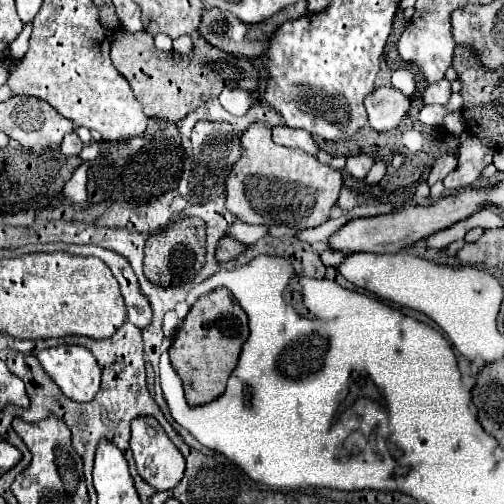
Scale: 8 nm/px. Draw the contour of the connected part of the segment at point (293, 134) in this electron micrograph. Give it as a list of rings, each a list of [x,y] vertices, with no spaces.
[[[284,125],[284,127],[272,127],[272,133],[274,133],[274,141],[278,145],[300,149],[300,151],[310,153],[310,155],[316,155],[318,153],[318,145],[316,145],[314,137],[308,131],[290,129],[290,127]]]

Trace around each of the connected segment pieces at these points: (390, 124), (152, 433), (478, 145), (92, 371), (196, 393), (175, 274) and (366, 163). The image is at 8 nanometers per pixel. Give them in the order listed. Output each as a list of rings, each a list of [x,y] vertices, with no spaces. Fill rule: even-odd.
[[[378,87],[364,105],[368,111],[370,127],[376,131],[392,131],[406,117],[410,99],[394,87]]]
[[[142,417],[134,419],[132,423],[132,439],[130,439],[130,449],[134,453],[134,461],[138,467],[138,475],[156,491],[168,491],[174,489],[182,477],[184,477],[184,457],[182,453],[174,447],[174,443],[166,437],[164,429],[158,425],[156,419],[152,417]]]
[[[464,131],[460,135],[460,155],[458,155],[458,165],[452,173],[446,175],[444,179],[444,187],[448,191],[456,191],[462,187],[468,187],[472,181],[478,179],[478,175],[482,173],[482,169],[486,165],[492,163],[492,149],[482,145],[482,141]]]
[[[60,345],[44,349],[36,357],[46,375],[68,399],[86,403],[96,397],[100,389],[100,367],[88,349],[78,345]]]
[[[226,287],[200,297],[192,305],[170,347],[170,363],[182,379],[188,405],[198,407],[222,395],[228,377],[238,363],[240,349],[246,337],[248,337],[246,313],[240,309],[238,301]]]
[[[196,217],[182,219],[172,227],[166,227],[162,233],[152,235],[146,241],[144,253],[144,275],[150,283],[158,287],[178,287],[194,279],[194,275],[202,269],[206,255],[206,233],[204,221]]]
[[[356,155],[356,157],[348,157],[346,159],[346,171],[354,177],[354,179],[364,179],[366,173],[372,167],[372,159],[366,155]]]

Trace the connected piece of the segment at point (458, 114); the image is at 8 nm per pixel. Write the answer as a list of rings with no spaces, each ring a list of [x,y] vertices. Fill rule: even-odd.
[[[452,111],[444,117],[444,129],[452,135],[460,135],[464,131],[466,123],[464,123],[464,117],[462,117],[462,111]]]

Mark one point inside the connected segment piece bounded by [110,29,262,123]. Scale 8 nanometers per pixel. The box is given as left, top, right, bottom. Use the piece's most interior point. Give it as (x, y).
(169, 85)

